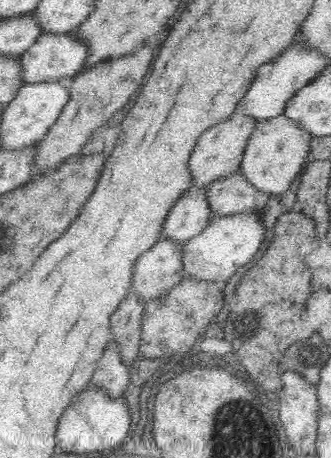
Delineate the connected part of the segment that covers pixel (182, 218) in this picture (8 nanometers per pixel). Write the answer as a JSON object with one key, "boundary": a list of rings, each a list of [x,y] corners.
{"boundary":[[[190,186],[166,212],[159,240],[167,239],[181,245],[202,233],[212,217],[207,207],[205,190]]]}

